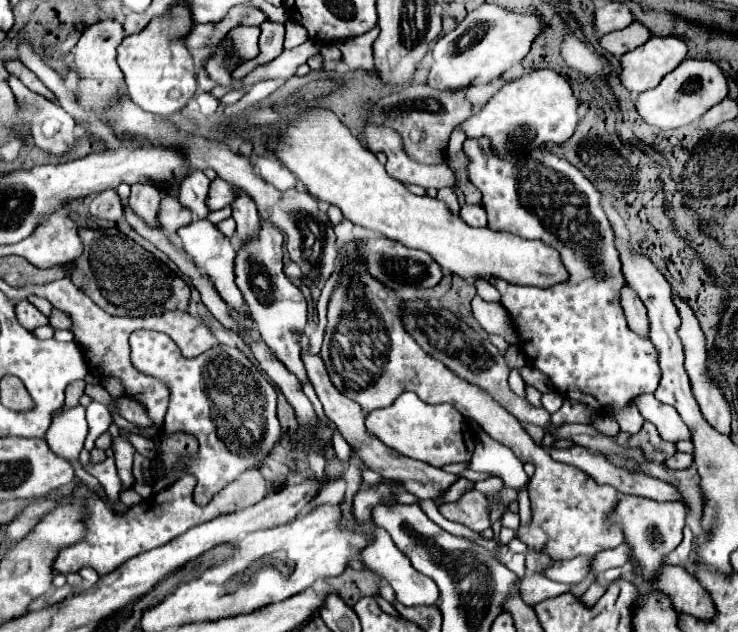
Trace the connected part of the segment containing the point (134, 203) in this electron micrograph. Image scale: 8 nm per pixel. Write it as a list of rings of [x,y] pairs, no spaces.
[[[132,185],[132,193],[128,197],[134,213],[150,225],[156,225],[160,199],[162,193],[160,189],[156,189],[156,185]]]

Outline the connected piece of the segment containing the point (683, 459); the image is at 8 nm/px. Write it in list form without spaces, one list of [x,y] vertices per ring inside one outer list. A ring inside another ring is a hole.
[[[674,453],[666,461],[666,467],[670,467],[670,469],[688,469],[690,465],[692,465],[692,455],[690,453]]]

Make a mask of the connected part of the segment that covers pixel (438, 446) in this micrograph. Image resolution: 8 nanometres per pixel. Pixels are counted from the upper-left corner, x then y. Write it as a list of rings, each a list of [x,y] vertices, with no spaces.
[[[404,391],[404,393],[402,393],[402,395],[390,405],[390,407],[384,407],[384,409],[376,409],[376,411],[372,411],[372,413],[366,417],[366,429],[368,429],[368,433],[372,433],[374,437],[378,437],[386,447],[396,449],[400,455],[406,455],[406,457],[412,457],[412,459],[420,459],[420,461],[424,461],[424,463],[428,463],[428,465],[432,465],[432,467],[442,467],[442,465],[448,465],[448,463],[466,463],[466,461],[472,459],[472,453],[474,453],[474,449],[476,449],[476,433],[474,433],[472,425],[468,423],[468,419],[466,419],[466,423],[464,423],[464,417],[462,417],[462,413],[456,411],[456,407],[452,407],[452,405],[448,405],[448,403],[428,405],[428,403],[420,401],[420,397],[418,397],[416,393],[412,393],[412,391]]]

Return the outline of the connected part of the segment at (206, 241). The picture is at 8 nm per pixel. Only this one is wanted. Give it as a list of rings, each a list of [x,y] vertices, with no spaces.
[[[194,219],[192,223],[188,223],[186,227],[178,229],[178,237],[182,239],[182,249],[190,255],[190,259],[194,261],[194,265],[198,269],[202,269],[214,283],[214,289],[218,291],[218,295],[222,297],[222,301],[238,311],[240,315],[250,319],[248,313],[248,305],[240,293],[240,289],[234,283],[234,257],[236,257],[236,249],[232,249],[230,241],[216,229],[216,225],[212,225],[208,219]]]

